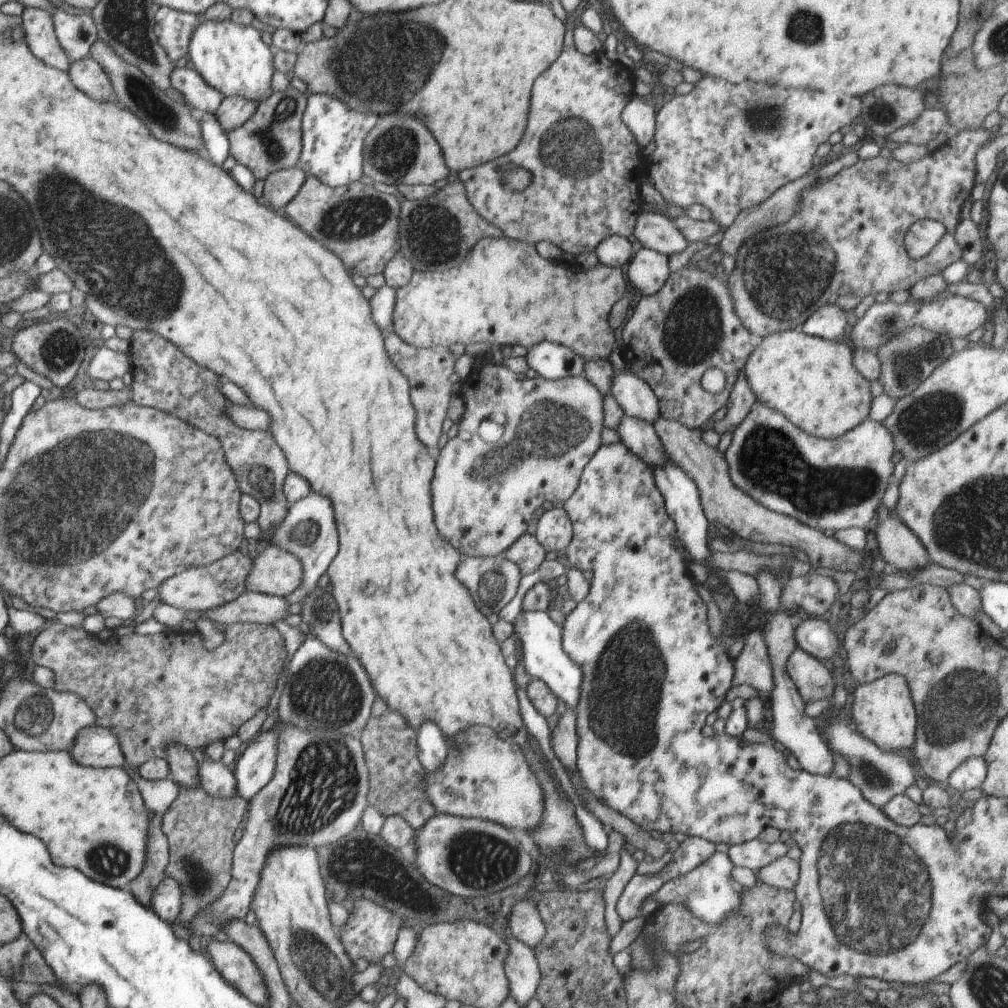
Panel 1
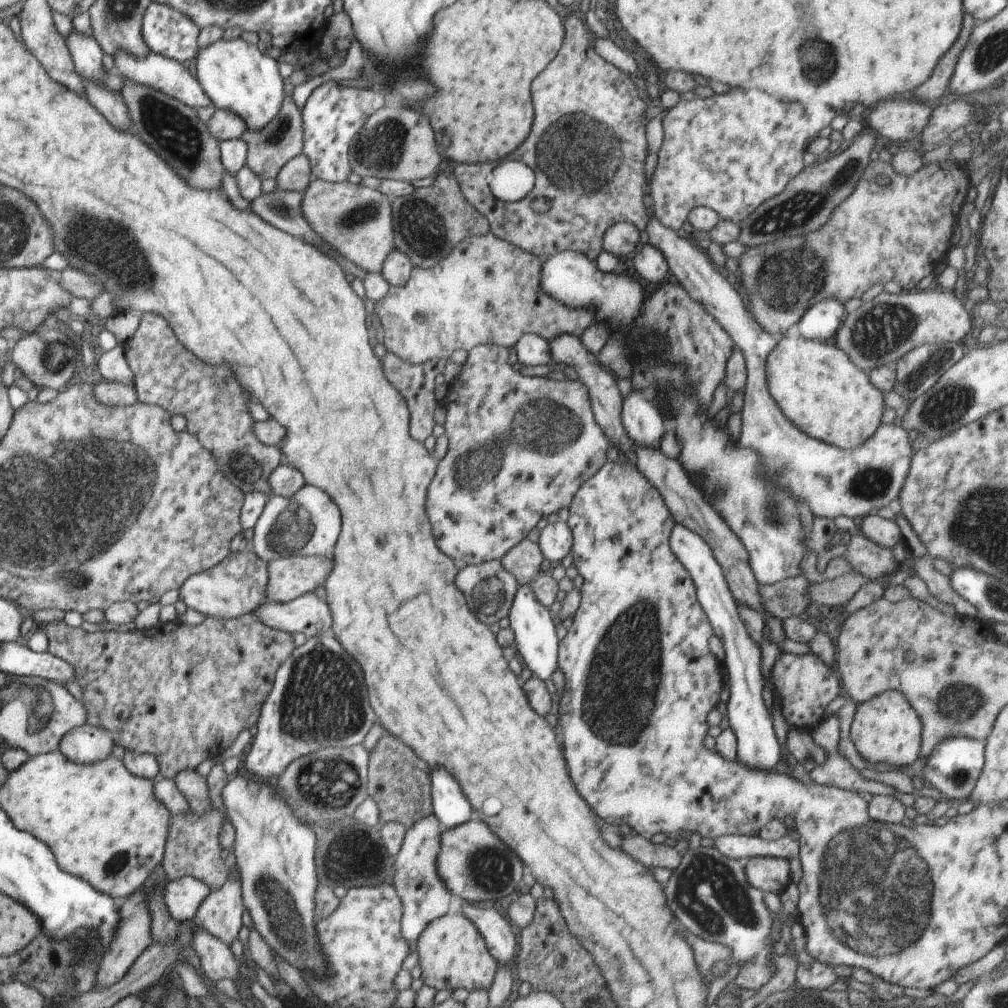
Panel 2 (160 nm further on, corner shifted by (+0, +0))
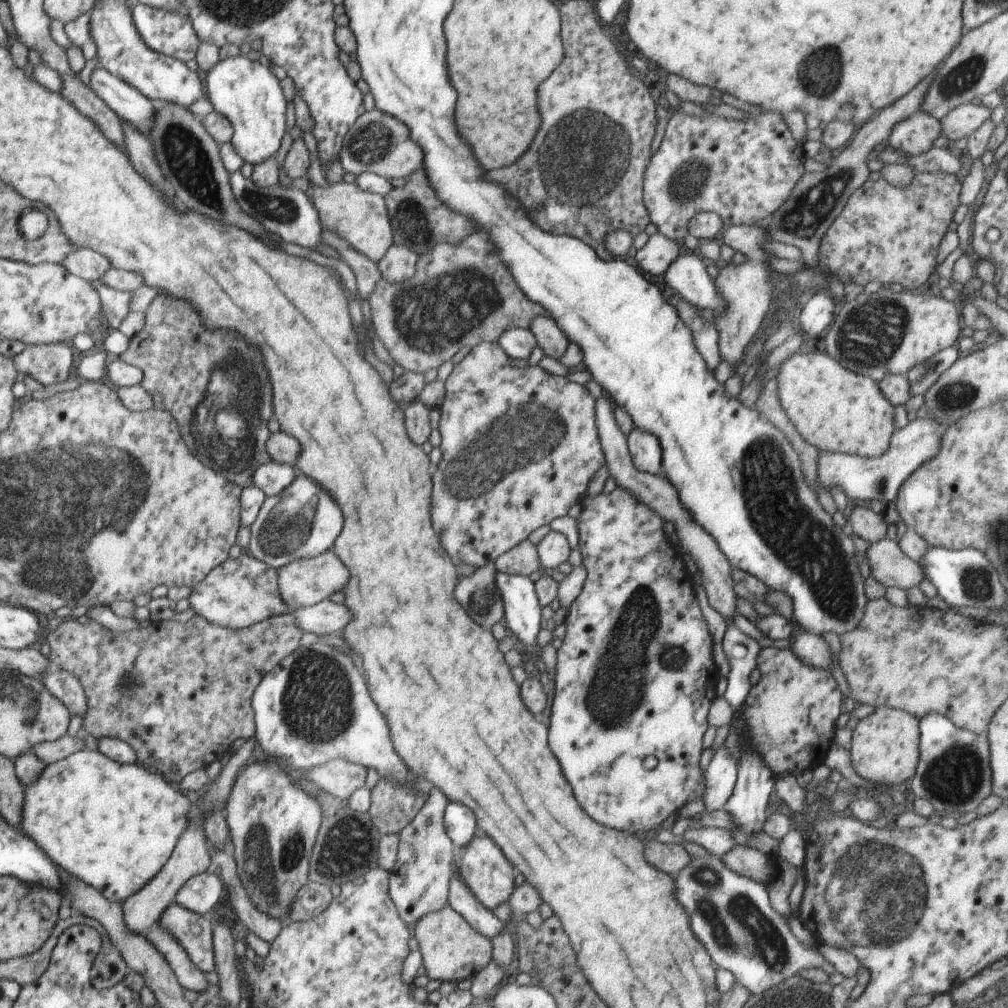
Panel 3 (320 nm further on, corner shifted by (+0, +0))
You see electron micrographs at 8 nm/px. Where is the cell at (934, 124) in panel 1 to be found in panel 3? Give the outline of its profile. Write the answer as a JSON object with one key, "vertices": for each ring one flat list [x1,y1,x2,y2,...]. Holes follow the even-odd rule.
{"vertices":[[980,101,960,105,940,120,942,134,952,145,960,138,968,138,976,132,990,118,990,114,991,110]]}

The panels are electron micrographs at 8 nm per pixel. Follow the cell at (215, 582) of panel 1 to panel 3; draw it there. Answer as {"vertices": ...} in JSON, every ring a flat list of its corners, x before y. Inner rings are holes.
{"vertices":[[243,551,238,558,228,557,211,570,204,580,193,586,188,599,195,614,212,623,231,629,248,628,289,611,282,600,277,578,276,567,264,564,247,551]]}

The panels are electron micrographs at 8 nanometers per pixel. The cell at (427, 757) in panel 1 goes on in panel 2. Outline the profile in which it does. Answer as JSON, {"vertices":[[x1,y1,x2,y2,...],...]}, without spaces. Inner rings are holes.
{"vertices":[[444,768,430,769,433,814,444,828,454,828,472,818,472,808,460,786]]}

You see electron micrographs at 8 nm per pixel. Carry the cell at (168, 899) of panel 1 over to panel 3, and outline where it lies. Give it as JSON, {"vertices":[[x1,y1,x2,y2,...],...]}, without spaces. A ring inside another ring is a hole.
{"vertices":[[209,870,206,873,192,876,178,890,173,902,180,904,186,910,207,916,210,910,220,902,221,893,222,882,220,878,212,870]]}

